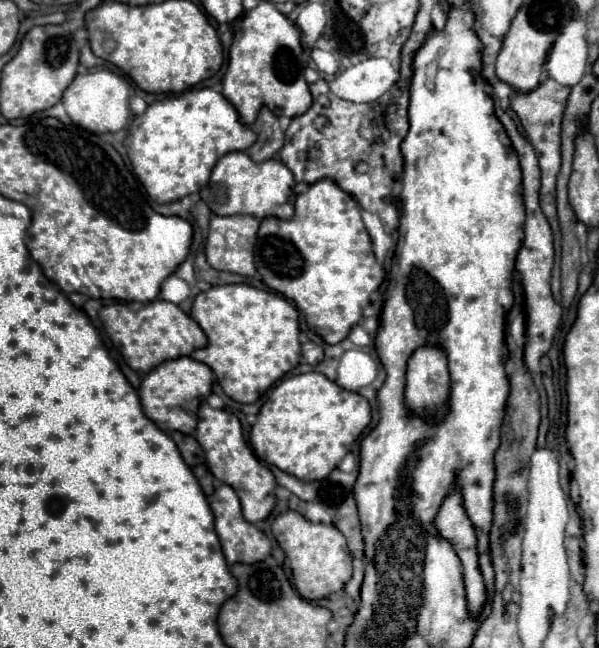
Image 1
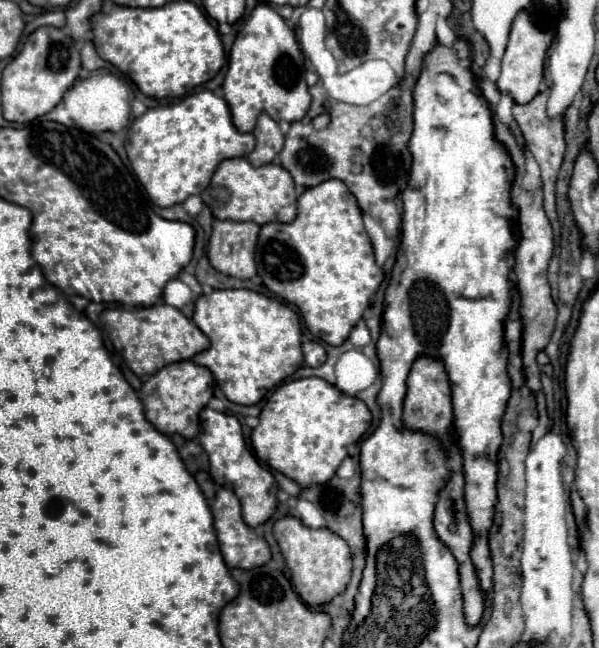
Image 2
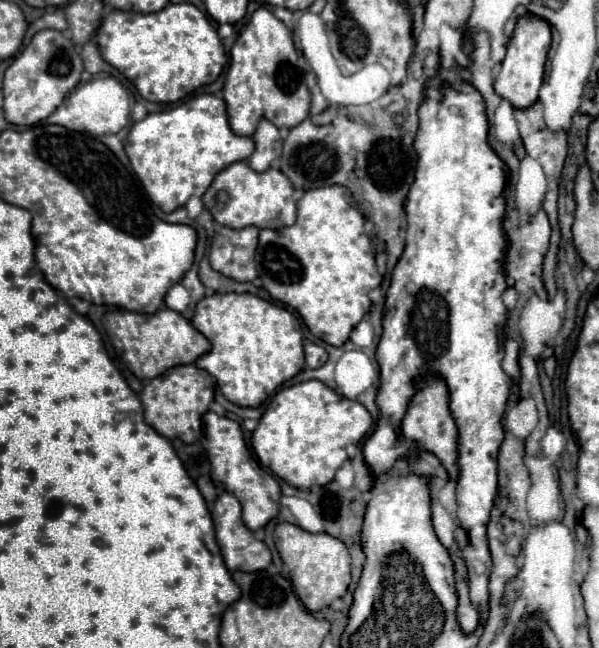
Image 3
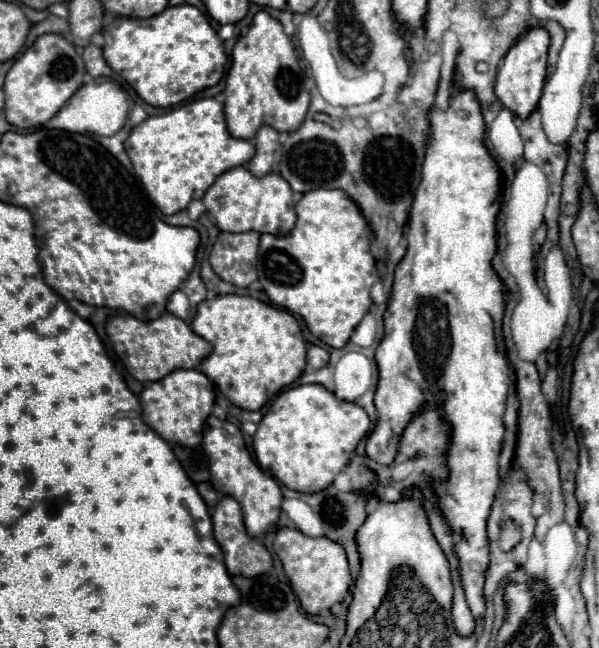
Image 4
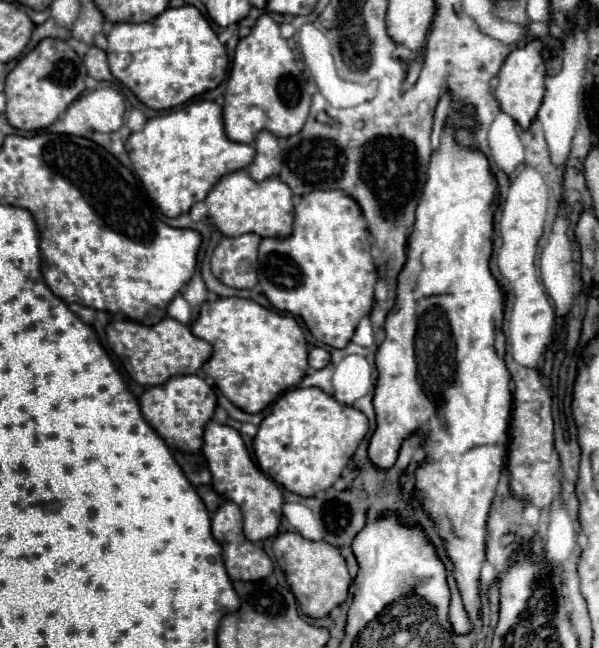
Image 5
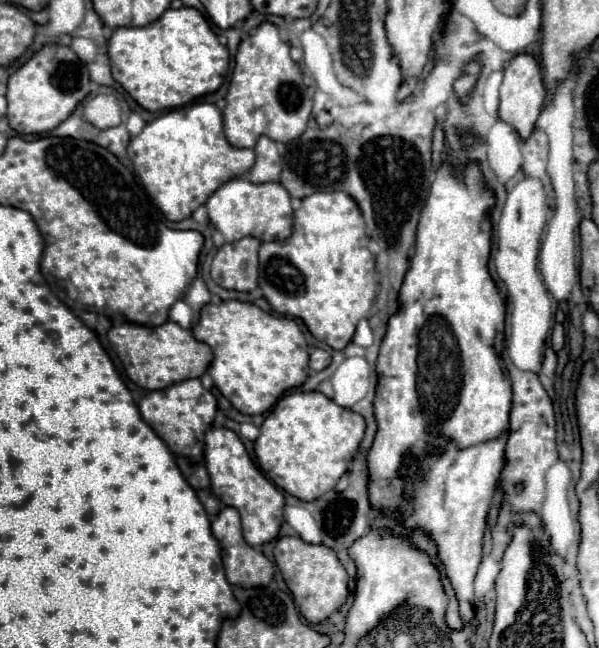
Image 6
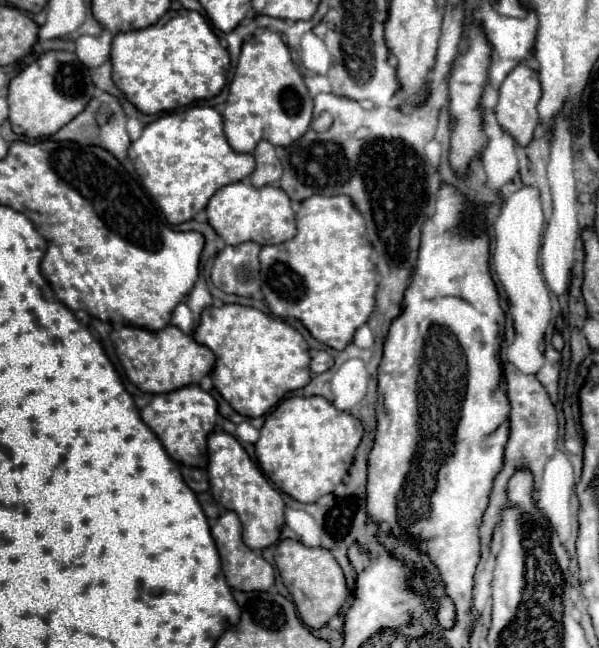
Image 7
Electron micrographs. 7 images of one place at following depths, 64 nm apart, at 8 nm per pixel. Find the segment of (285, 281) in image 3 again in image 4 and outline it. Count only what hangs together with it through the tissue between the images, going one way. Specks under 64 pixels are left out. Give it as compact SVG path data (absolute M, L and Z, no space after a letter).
M316 188L296 204L296 226L288 234L262 234L258 280L268 298L300 314L308 330L332 348L342 348L370 310L370 288L380 280L370 254L368 222L344 190Z

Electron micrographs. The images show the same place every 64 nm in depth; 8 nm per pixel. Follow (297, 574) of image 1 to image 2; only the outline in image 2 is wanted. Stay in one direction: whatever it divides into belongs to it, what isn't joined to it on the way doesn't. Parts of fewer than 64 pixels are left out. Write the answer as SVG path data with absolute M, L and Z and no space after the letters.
M284 516L274 524L274 538L286 558L286 566L292 572L292 584L300 598L308 606L320 606L330 602L336 594L342 594L350 582L352 558L344 538L328 528L308 528L294 516Z

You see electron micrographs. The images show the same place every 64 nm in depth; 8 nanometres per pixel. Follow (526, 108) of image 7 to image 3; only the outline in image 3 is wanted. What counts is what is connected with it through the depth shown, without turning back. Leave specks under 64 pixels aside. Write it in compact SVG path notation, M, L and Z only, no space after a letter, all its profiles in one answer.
M524 14L516 20L514 34L510 38L506 56L502 60L502 70L494 82L494 90L512 102L514 108L528 108L538 100L538 90L544 80L544 64L546 64L546 54L550 48L552 32L550 32L550 22L534 16L534 14Z

